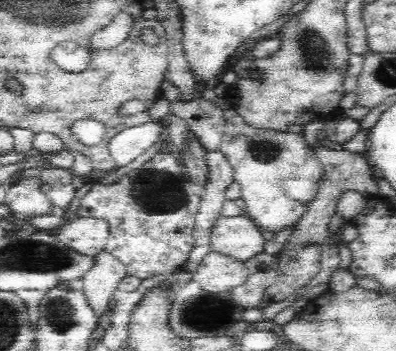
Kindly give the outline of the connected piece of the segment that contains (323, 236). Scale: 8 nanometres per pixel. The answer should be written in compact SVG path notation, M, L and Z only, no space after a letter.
M318 145L314 149L318 161L322 163L322 177L318 179L318 189L314 201L308 205L306 215L296 223L296 231L288 237L290 247L304 247L306 243L320 243L328 239L328 223L330 217L338 211L338 201L342 199L344 193L360 193L364 197L380 197L380 185L378 179L374 179L374 167L370 163L368 151L364 153L352 153L352 151L336 151L336 149L326 149L324 145Z

